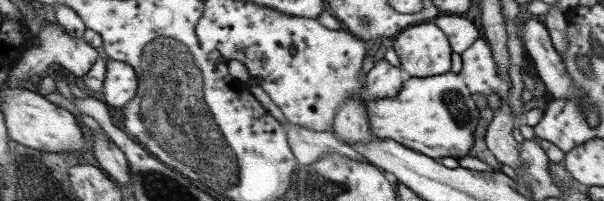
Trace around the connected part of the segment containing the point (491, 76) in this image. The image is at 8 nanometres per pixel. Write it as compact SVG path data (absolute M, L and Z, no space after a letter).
M476 37L459 55L462 67L457 74L471 94L480 94L486 98L488 93L498 95L505 90L496 73L496 64L492 62L492 52L484 39Z

